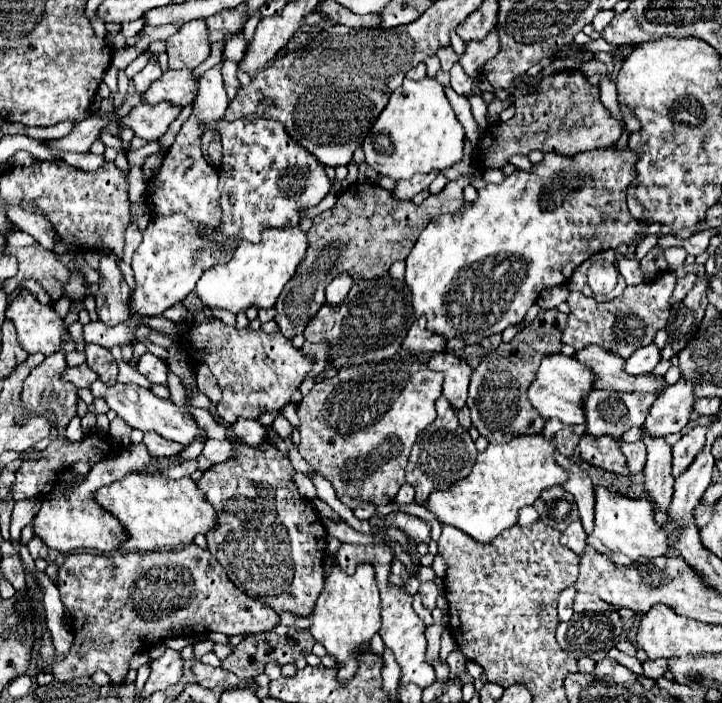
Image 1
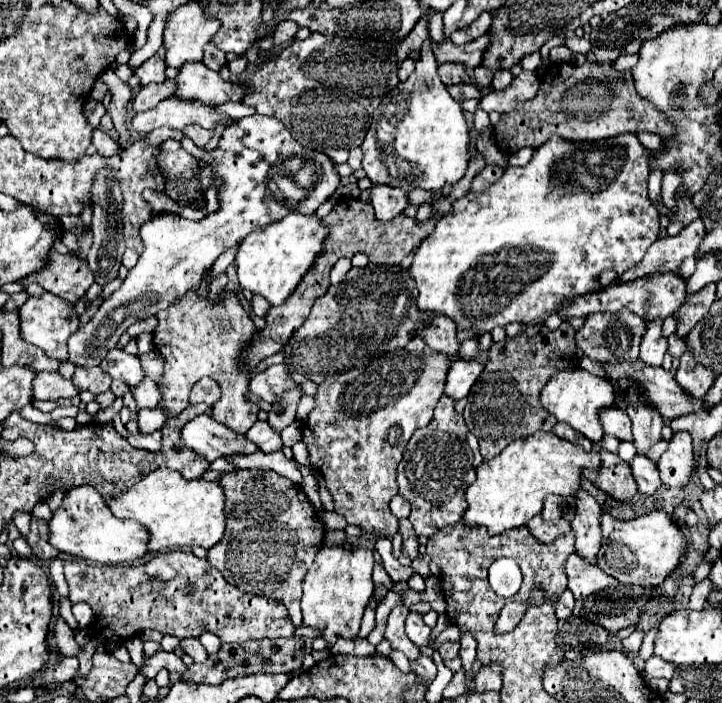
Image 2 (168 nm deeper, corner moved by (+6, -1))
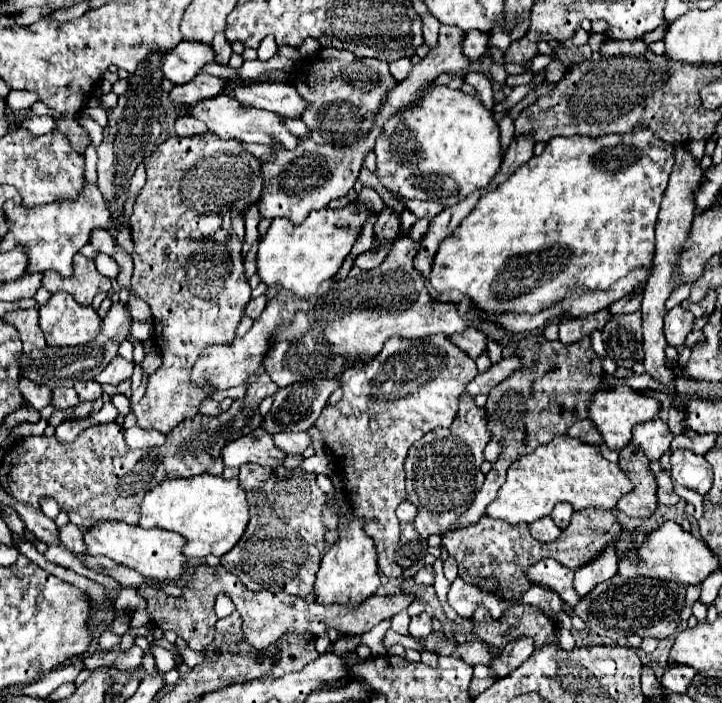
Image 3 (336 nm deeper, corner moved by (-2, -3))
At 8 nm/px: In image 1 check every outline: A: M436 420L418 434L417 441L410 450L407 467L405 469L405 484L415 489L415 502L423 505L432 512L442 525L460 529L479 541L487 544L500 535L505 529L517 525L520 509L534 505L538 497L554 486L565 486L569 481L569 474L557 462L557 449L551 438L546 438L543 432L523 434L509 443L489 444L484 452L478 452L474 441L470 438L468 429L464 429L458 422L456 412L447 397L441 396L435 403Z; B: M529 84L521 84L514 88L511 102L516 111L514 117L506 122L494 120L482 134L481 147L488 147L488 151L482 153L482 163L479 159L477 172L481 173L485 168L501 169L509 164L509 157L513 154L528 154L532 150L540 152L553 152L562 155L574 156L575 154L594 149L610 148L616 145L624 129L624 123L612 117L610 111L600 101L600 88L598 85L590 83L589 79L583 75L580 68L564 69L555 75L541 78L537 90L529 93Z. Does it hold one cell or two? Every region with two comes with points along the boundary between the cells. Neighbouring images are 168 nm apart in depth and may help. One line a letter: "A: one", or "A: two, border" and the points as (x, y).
A: two, border (479, 452), (469, 473), (447, 489), (437, 489), (434, 491), (425, 500), (425, 505)
B: one

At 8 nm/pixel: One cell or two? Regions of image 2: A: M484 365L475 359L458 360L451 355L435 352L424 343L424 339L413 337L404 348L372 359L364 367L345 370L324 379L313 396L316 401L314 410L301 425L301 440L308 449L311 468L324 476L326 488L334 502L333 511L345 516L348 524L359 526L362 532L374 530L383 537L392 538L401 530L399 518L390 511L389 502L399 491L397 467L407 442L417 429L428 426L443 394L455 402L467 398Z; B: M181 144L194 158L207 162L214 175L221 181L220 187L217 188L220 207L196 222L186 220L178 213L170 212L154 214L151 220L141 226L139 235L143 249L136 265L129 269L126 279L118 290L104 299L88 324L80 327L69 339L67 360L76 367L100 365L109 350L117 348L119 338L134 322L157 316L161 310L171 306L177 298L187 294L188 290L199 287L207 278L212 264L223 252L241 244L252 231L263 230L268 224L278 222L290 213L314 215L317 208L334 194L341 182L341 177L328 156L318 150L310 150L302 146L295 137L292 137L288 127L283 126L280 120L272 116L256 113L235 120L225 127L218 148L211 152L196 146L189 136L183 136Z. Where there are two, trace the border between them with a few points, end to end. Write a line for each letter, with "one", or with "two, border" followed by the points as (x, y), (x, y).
A: two, border (452, 358), (446, 372), (443, 393)
B: one

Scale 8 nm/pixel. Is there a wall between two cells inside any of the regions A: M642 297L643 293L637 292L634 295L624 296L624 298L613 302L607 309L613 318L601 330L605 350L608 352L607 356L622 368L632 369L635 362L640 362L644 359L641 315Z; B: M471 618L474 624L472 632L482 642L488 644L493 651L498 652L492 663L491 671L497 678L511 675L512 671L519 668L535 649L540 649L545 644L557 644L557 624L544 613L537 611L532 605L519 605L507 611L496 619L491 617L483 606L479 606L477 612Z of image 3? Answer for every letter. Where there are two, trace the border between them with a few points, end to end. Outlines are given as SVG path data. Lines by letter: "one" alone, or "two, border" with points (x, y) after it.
A: two, border (640, 311), (620, 313), (613, 316)
B: two, border (535, 648), (533, 640), (529, 636), (523, 636), (511, 638), (498, 652)

